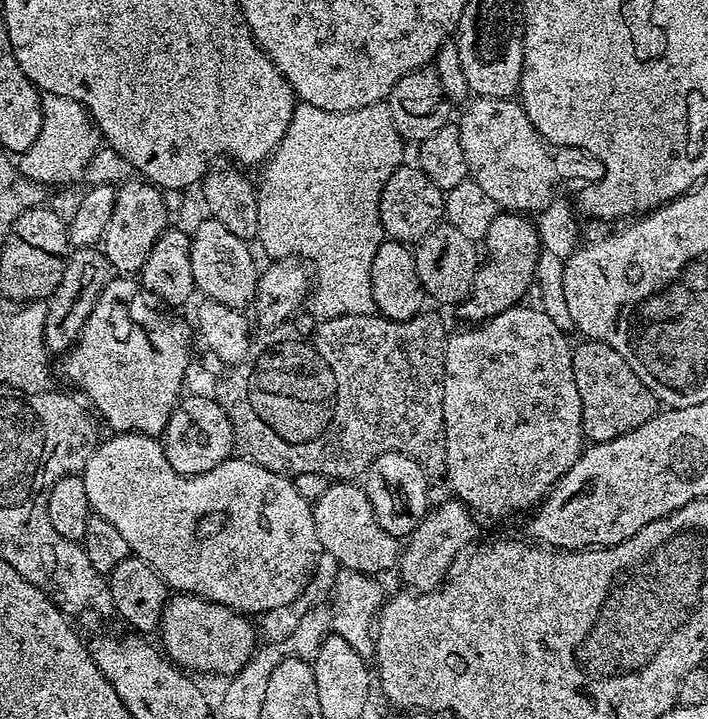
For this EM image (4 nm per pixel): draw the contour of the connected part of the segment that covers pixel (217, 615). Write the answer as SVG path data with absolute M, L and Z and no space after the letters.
M176 594L164 606L158 629L159 643L164 655L189 674L217 672L223 678L231 678L246 666L254 651L254 624L248 620L251 619L247 615L203 600L201 596Z

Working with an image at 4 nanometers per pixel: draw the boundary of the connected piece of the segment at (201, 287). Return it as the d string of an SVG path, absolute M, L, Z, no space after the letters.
M205 218L190 233L190 270L194 270L196 292L201 297L222 302L222 306L230 306L241 310L247 309L255 301L256 287L260 281L260 272L256 268L256 260L252 257L249 241L230 234L222 222Z

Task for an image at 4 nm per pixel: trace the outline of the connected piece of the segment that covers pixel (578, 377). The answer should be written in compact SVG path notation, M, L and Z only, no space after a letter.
M581 339L573 347L574 386L578 386L578 398L582 400L582 426L584 435L591 443L610 442L656 415L656 395L626 366L626 358L600 340Z

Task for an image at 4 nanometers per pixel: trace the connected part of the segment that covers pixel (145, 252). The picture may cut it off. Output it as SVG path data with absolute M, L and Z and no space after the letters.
M129 178L116 188L114 210L102 241L102 251L109 265L120 274L136 274L143 269L146 258L169 227L170 211L164 201L164 192L143 178Z

